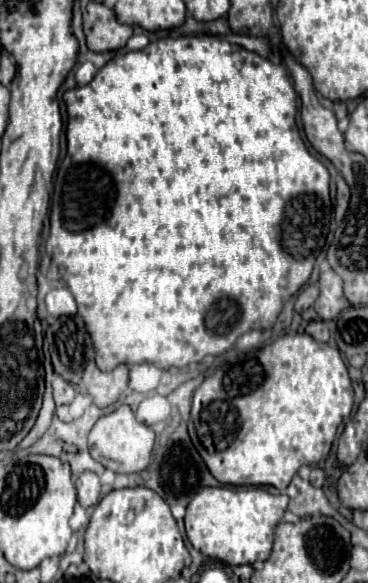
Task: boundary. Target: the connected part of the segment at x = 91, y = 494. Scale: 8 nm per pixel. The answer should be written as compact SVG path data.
M84 472L76 480L76 490L78 490L78 504L82 508L90 508L98 504L100 500L100 480L94 472Z

